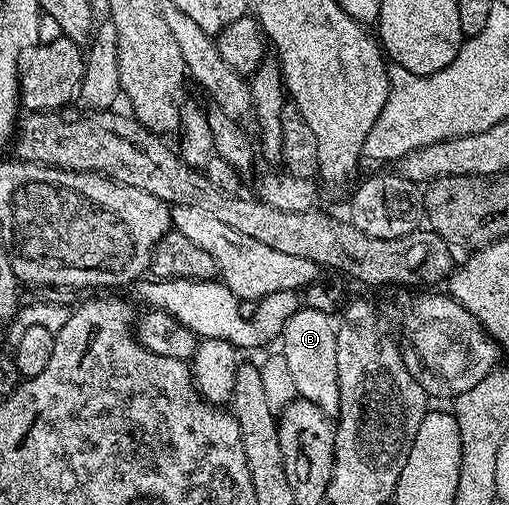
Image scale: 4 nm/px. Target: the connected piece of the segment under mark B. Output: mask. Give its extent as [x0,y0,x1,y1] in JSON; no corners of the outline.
[279,309,339,416]

